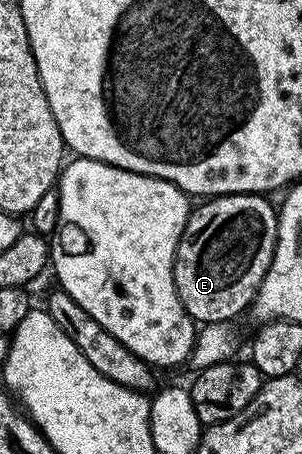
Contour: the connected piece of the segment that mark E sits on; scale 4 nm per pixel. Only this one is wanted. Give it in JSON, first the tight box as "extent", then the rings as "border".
{"extent":[173,194,277,323],"border":[[[223,194],[210,197],[194,209],[185,221],[185,231],[173,257],[173,279],[183,308],[194,323],[232,322],[253,305],[253,297],[267,276],[267,268],[277,247],[277,215],[268,197],[260,194]]]}

